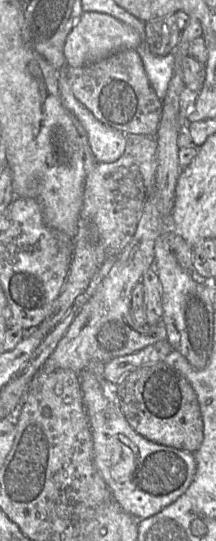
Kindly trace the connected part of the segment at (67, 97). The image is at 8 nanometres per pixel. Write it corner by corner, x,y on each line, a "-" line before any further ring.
65,69
59,74
62,103
80,121
88,135
88,142
98,162
114,162
125,153
127,135
100,122
73,95

